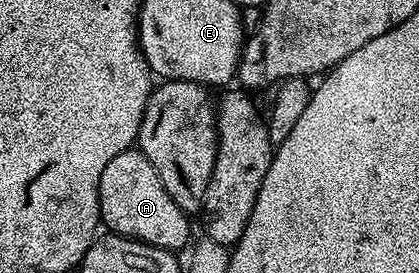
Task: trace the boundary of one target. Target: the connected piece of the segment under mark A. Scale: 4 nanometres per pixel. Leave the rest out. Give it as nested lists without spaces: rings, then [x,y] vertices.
[[[133,147],[122,151],[122,155],[114,155],[114,159],[110,159],[110,163],[106,163],[106,171],[102,171],[102,179],[100,180],[100,220],[106,226],[109,225],[111,232],[118,237],[132,237],[135,241],[144,241],[148,245],[153,245],[159,249],[171,249],[180,251],[184,244],[187,246],[188,241],[188,221],[189,214],[182,211],[182,207],[178,207],[178,203],[174,203],[174,199],[170,199],[170,195],[166,192],[166,187],[162,187],[162,179],[158,179],[158,171],[154,171],[154,167],[150,167],[150,159],[146,159],[146,155],[142,155],[139,148]]]

